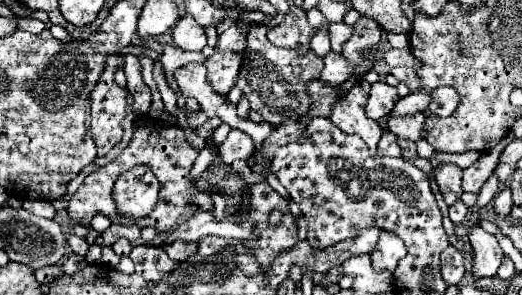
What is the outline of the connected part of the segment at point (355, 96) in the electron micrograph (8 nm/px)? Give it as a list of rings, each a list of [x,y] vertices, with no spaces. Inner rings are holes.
[[[359,81],[355,87],[351,87],[351,91],[333,105],[333,113],[329,119],[343,133],[359,135],[371,149],[371,155],[377,155],[377,143],[379,143],[379,137],[383,135],[383,129],[377,121],[365,115],[369,89],[371,85],[367,81]]]

